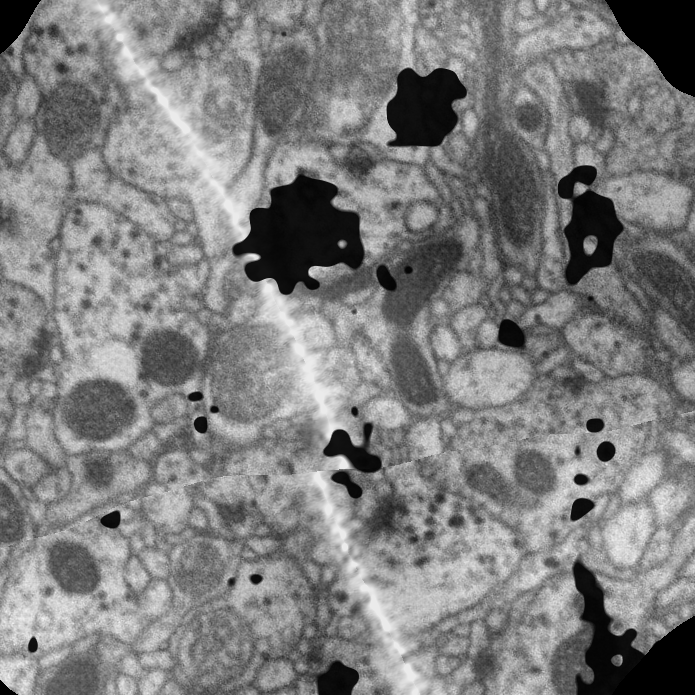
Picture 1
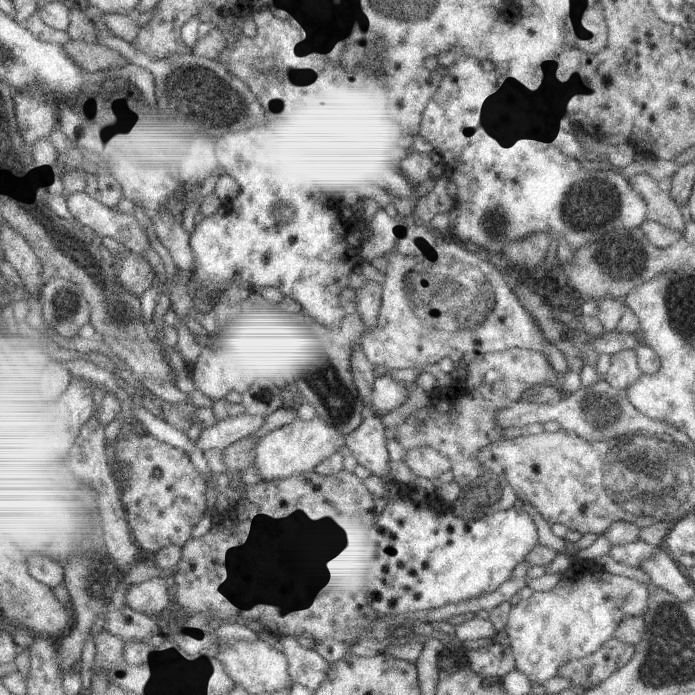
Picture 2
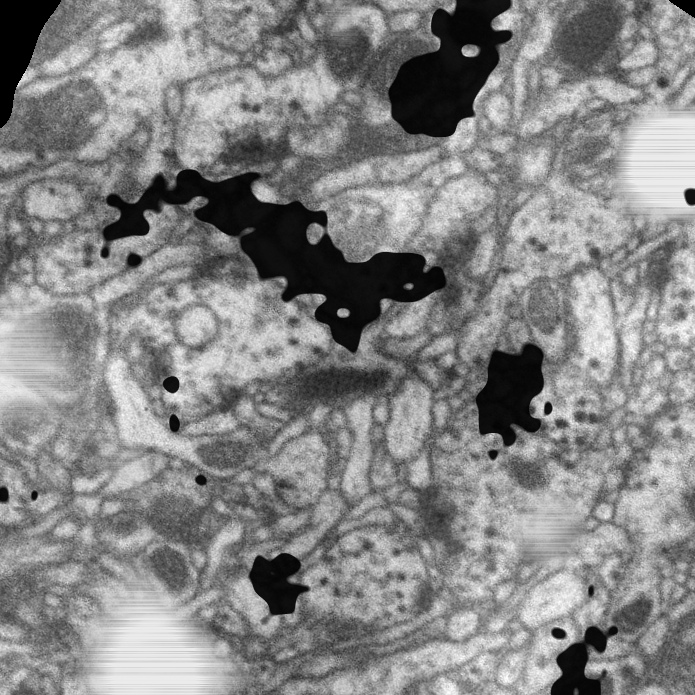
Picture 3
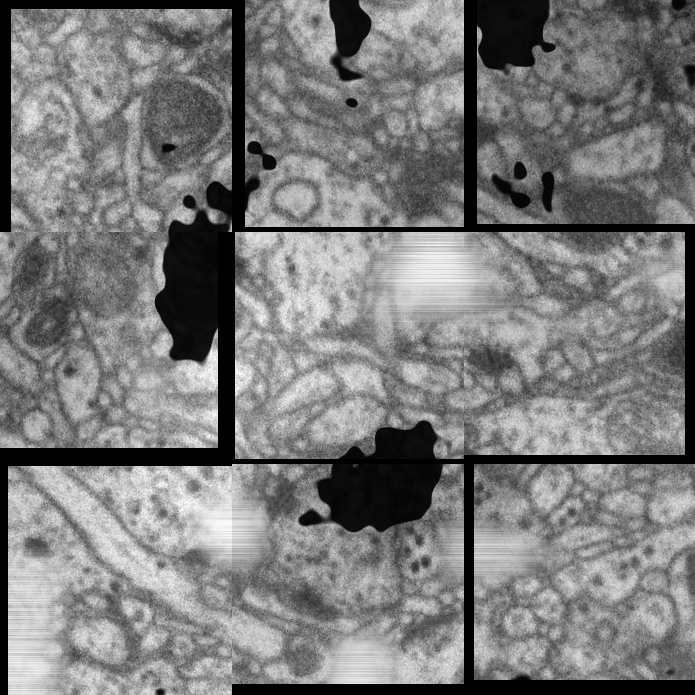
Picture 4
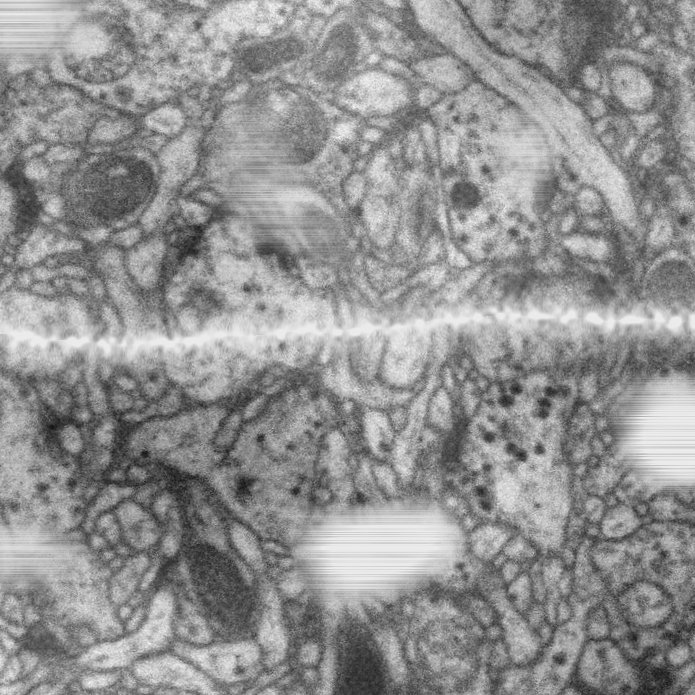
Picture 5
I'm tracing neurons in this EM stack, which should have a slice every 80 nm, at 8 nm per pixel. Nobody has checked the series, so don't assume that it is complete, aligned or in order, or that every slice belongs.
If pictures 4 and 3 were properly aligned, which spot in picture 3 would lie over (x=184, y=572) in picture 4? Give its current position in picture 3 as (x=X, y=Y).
(x=429, y=616)

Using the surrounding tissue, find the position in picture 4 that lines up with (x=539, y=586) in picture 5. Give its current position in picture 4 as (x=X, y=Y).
(x=609, y=518)

